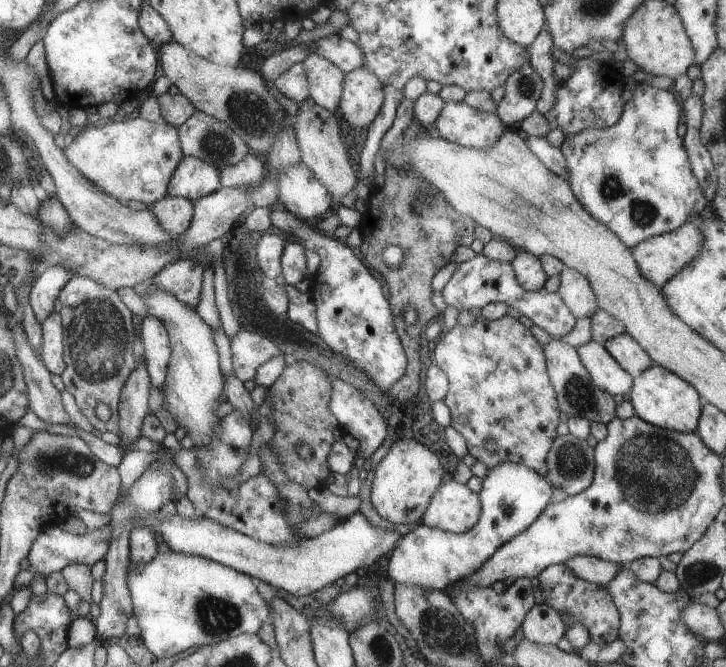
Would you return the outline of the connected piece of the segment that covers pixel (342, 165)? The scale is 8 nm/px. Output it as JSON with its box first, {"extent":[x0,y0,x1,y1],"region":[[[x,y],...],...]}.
{"extent":[292,97,360,200],"region":[[[312,97],[298,103],[299,109],[293,117],[292,127],[295,130],[297,141],[301,150],[301,162],[304,163],[315,176],[319,178],[332,196],[343,200],[344,196],[353,188],[358,188],[360,180],[352,170],[348,154],[340,138],[340,126],[333,112],[323,109],[316,104]]]}

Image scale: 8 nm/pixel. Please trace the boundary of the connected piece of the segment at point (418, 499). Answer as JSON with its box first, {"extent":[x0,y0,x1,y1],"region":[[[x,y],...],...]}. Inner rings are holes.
{"extent":[371,435,444,525],"region":[[[415,435],[399,438],[388,449],[375,472],[371,503],[376,512],[394,525],[419,522],[430,504],[435,490],[442,484],[444,465],[440,457]]]}

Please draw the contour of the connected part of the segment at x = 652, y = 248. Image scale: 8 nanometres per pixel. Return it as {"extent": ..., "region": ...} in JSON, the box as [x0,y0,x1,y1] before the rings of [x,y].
{"extent":[631,222,704,288],"region":[[[686,222],[675,231],[647,238],[631,248],[638,270],[648,282],[662,288],[677,272],[696,258],[704,242],[701,230],[694,223]]]}

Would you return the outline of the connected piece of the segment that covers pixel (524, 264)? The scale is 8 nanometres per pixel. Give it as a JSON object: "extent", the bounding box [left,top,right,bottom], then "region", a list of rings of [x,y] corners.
{"extent":[511,250,549,292],"region":[[[519,250],[511,265],[515,270],[517,281],[524,290],[530,292],[544,288],[549,276],[544,270],[542,261],[535,254]]]}

